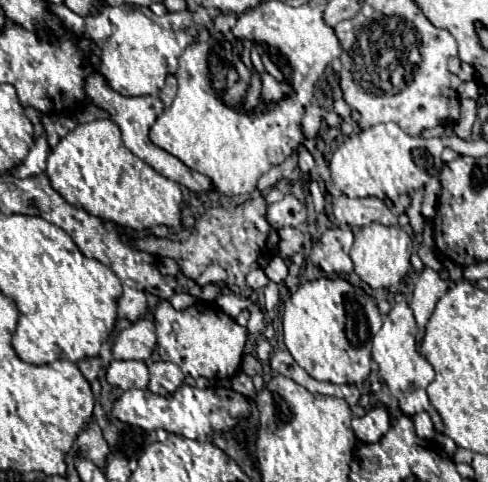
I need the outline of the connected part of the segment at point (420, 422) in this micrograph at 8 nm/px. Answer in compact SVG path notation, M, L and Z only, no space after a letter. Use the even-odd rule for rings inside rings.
M419 412L413 416L413 424L415 424L415 430L417 430L417 436L419 438L435 438L435 426L431 422L431 416L427 412Z

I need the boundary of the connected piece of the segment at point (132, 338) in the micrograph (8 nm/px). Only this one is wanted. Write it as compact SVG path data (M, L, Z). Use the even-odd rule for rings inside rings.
M141 318L129 328L121 330L113 342L115 360L147 360L155 348L155 325L152 320Z

